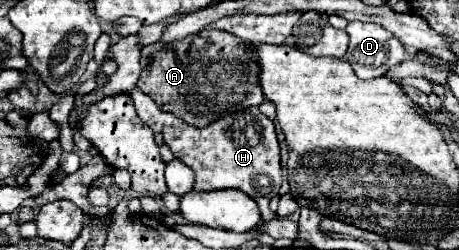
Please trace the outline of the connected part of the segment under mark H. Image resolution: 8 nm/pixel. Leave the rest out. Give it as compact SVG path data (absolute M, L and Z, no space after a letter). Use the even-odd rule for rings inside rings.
M139 89L131 91L131 99L135 101L137 115L143 123L147 123L153 133L163 135L163 143L173 151L175 159L183 161L195 173L193 191L217 191L217 189L239 189L247 193L261 211L261 219L269 221L277 215L269 209L269 201L279 195L281 187L281 155L279 141L275 135L275 125L269 121L259 107L249 107L245 111L231 113L227 117L219 117L213 125L205 129L197 129L185 125L173 113L163 113L153 103L153 99Z

